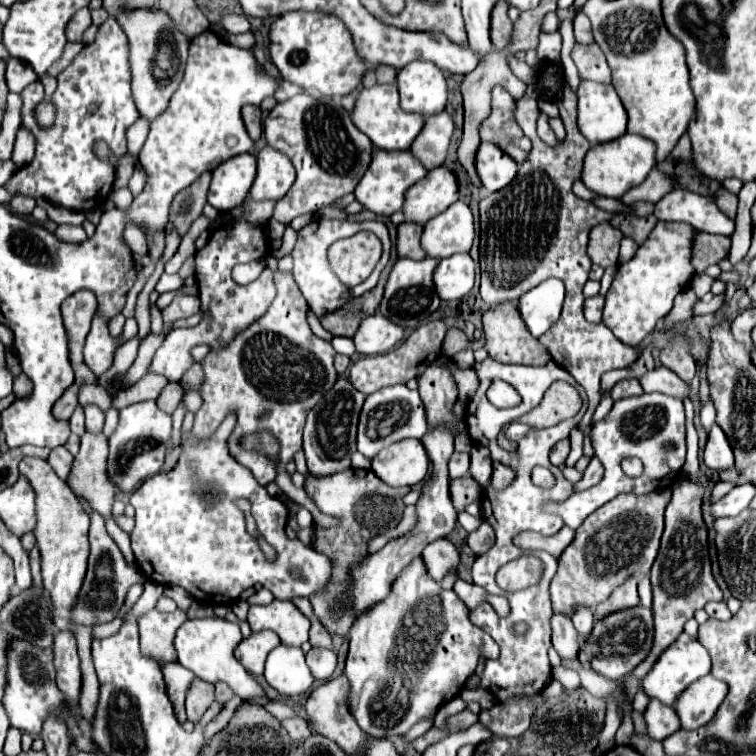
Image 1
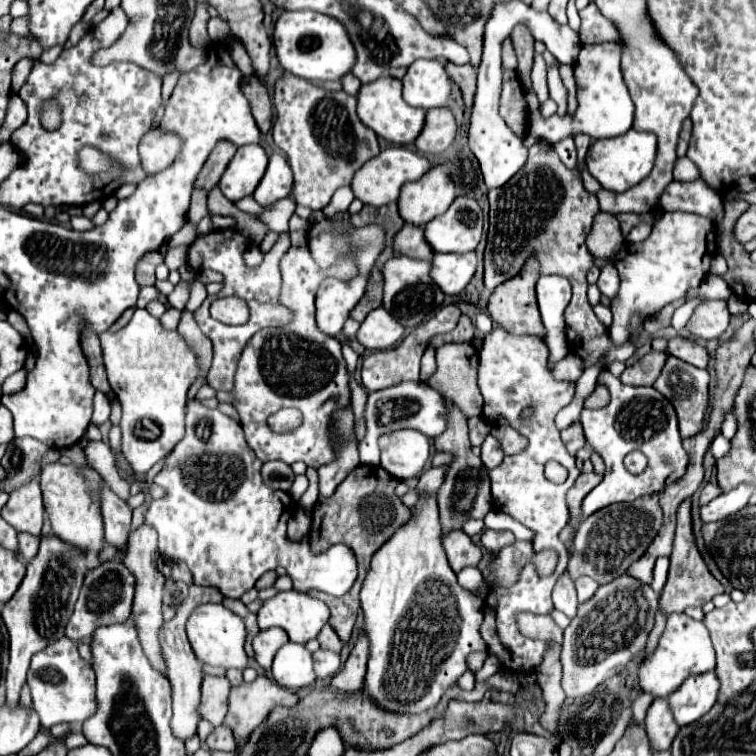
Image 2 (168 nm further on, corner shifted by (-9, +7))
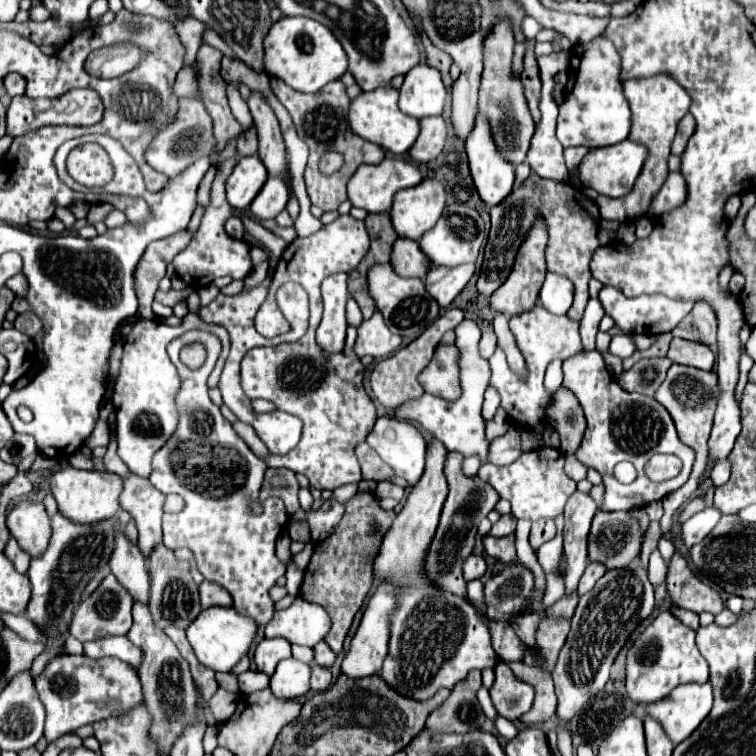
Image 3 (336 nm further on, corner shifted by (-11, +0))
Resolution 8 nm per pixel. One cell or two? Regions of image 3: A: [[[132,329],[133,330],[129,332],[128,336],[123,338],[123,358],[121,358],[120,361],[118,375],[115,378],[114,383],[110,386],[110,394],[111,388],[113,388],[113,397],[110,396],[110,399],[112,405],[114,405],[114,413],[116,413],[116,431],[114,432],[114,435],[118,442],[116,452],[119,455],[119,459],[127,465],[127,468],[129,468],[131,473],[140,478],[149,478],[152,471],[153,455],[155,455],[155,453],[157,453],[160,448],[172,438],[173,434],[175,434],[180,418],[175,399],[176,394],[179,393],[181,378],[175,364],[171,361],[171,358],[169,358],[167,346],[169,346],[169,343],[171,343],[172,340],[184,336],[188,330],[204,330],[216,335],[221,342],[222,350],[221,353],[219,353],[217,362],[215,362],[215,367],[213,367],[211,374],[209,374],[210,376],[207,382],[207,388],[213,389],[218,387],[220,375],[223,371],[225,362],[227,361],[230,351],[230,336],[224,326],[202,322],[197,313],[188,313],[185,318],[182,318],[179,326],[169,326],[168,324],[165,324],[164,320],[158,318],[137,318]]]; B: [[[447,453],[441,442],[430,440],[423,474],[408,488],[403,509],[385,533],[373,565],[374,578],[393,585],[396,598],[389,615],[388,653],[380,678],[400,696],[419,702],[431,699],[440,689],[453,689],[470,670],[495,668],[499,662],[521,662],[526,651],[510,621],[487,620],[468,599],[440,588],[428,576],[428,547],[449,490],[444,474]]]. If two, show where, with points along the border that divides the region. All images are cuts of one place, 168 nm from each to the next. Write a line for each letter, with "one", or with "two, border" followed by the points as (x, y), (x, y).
A: one
B: two, border (487, 620), (492, 648), (500, 661)

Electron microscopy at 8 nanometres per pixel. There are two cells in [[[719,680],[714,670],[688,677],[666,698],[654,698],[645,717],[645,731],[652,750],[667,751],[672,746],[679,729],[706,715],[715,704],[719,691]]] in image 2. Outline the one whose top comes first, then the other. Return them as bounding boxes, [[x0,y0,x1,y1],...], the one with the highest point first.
[[666,670,719,728],[645,698,679,751]]

